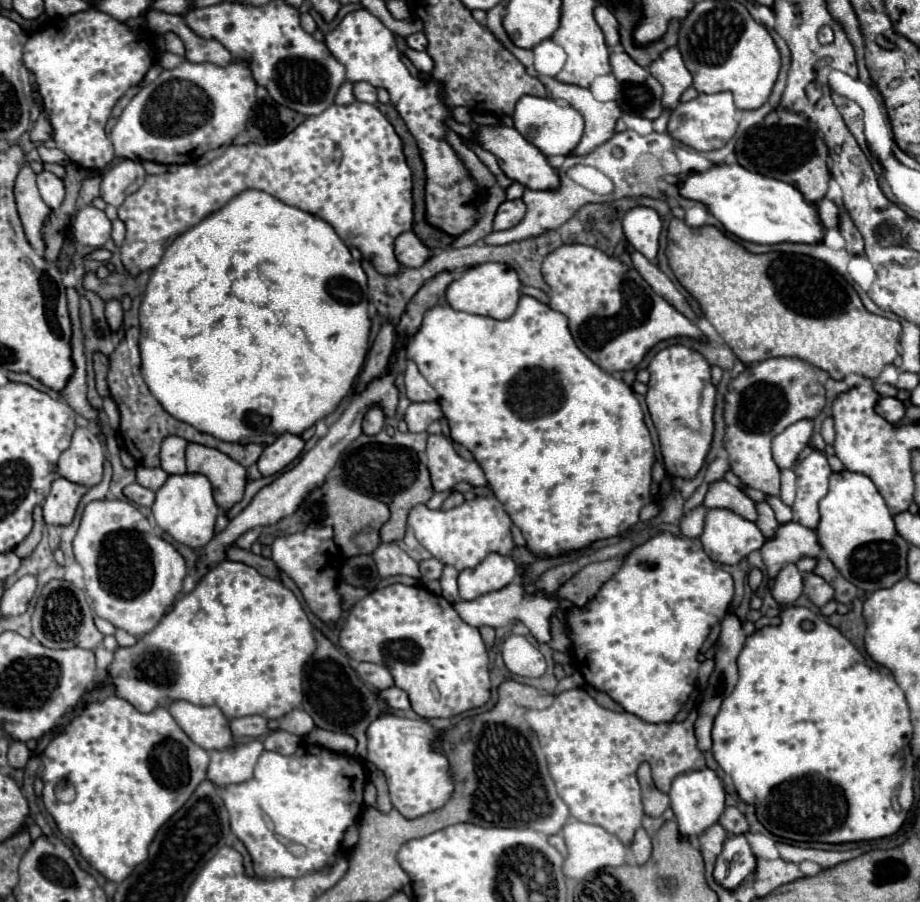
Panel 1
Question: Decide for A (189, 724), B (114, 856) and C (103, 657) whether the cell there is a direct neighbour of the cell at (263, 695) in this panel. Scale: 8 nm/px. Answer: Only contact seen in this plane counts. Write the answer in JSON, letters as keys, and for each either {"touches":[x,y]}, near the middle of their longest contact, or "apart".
{"A":{"touches":[202,705]},"B":{"touches":[137,708]},"C":{"touches":[111,661]}}

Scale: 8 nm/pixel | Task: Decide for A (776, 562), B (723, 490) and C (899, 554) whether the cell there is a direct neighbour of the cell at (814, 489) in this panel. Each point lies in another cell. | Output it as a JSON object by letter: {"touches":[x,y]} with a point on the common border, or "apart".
{"A":{"touches":[803,525]},"B":"apart","C":{"touches":[821,499]}}

